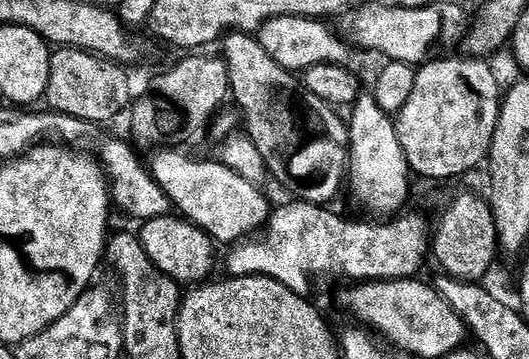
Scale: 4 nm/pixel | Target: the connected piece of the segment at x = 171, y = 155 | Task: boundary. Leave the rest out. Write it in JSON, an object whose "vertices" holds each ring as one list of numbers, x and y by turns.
{"vertices":[[161,149,156,152,157,155,151,164,151,174,166,193,170,204,189,222,197,227,203,228,211,238,218,244,232,245,241,242,246,237,253,237,258,234,268,223,271,214,271,206,265,200,265,195,260,186,251,184,246,178,241,177,239,173,232,171,222,161,208,163,205,159,192,159,189,155,184,155,181,149]]}

